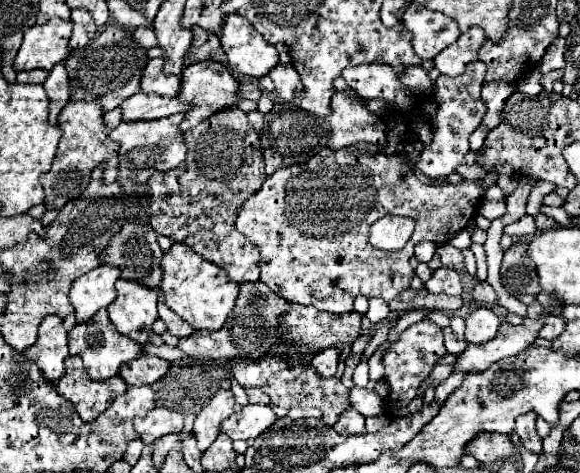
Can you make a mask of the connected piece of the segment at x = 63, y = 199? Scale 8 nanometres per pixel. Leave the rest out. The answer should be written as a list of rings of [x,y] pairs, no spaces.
[[[67,103],[67,107],[59,115],[59,127],[63,129],[63,137],[59,141],[57,155],[53,159],[53,167],[49,173],[41,177],[41,185],[45,189],[45,205],[51,205],[51,209],[61,209],[71,197],[81,195],[87,189],[91,181],[93,169],[105,161],[105,181],[113,181],[117,177],[119,169],[119,143],[109,139],[109,129],[103,121],[103,111],[97,103]]]

